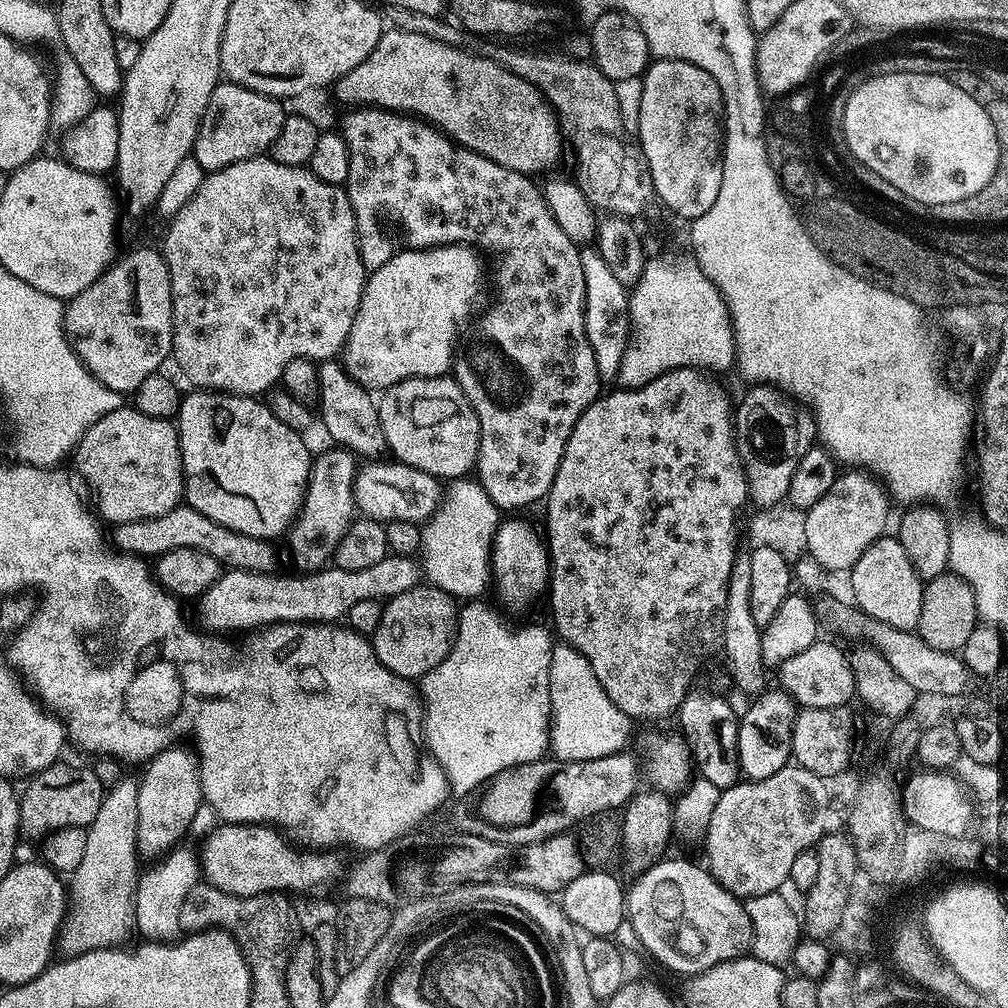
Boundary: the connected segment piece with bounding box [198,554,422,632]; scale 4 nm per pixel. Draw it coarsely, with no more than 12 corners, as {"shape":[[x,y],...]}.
{"shape":[[413,557],[305,576],[225,571],[203,627],[336,624],[422,580]]}

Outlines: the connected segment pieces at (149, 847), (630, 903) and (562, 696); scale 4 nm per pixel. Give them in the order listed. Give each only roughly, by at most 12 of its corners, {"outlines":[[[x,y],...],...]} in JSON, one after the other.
{"outlines":[[[184,746],[138,780],[136,850],[163,858],[202,808],[198,761]],[[661,858],[626,920],[681,977],[752,947],[744,900],[707,867]],[[557,643],[550,658],[550,752],[623,752],[634,721],[590,662]]]}

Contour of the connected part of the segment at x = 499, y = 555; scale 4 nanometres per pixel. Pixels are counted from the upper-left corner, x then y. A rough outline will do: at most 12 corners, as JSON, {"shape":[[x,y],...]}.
{"shape":[[501,519],[490,580],[512,612],[550,584],[545,537],[524,520]]}

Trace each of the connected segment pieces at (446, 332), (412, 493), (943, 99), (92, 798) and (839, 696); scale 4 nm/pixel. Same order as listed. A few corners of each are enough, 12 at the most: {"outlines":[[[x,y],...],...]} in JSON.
{"outlines":[[[462,244],[397,251],[342,349],[383,390],[453,367],[480,278]],[[364,462],[352,480],[370,520],[427,521],[437,477],[409,464]],[[882,74],[845,102],[843,143],[902,194],[978,194],[987,107],[955,80]],[[57,762],[19,793],[20,830],[49,836],[98,818],[106,786]],[[817,638],[780,664],[800,708],[842,708],[856,678],[849,653]]]}

